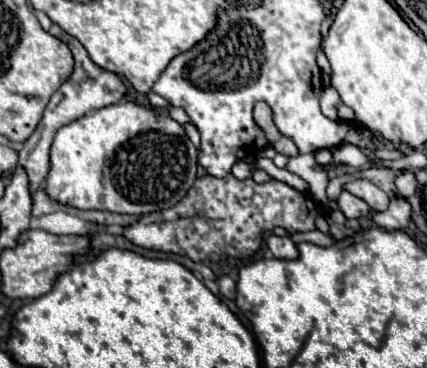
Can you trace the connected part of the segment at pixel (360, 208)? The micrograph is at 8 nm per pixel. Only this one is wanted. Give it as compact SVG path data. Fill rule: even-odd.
M343 191L343 193L339 195L337 207L339 207L339 211L341 211L347 219L353 219L353 217L355 217L355 219L359 219L359 217L369 217L369 213L371 213L369 205L367 205L365 201L361 201L359 197L351 195L349 191Z

